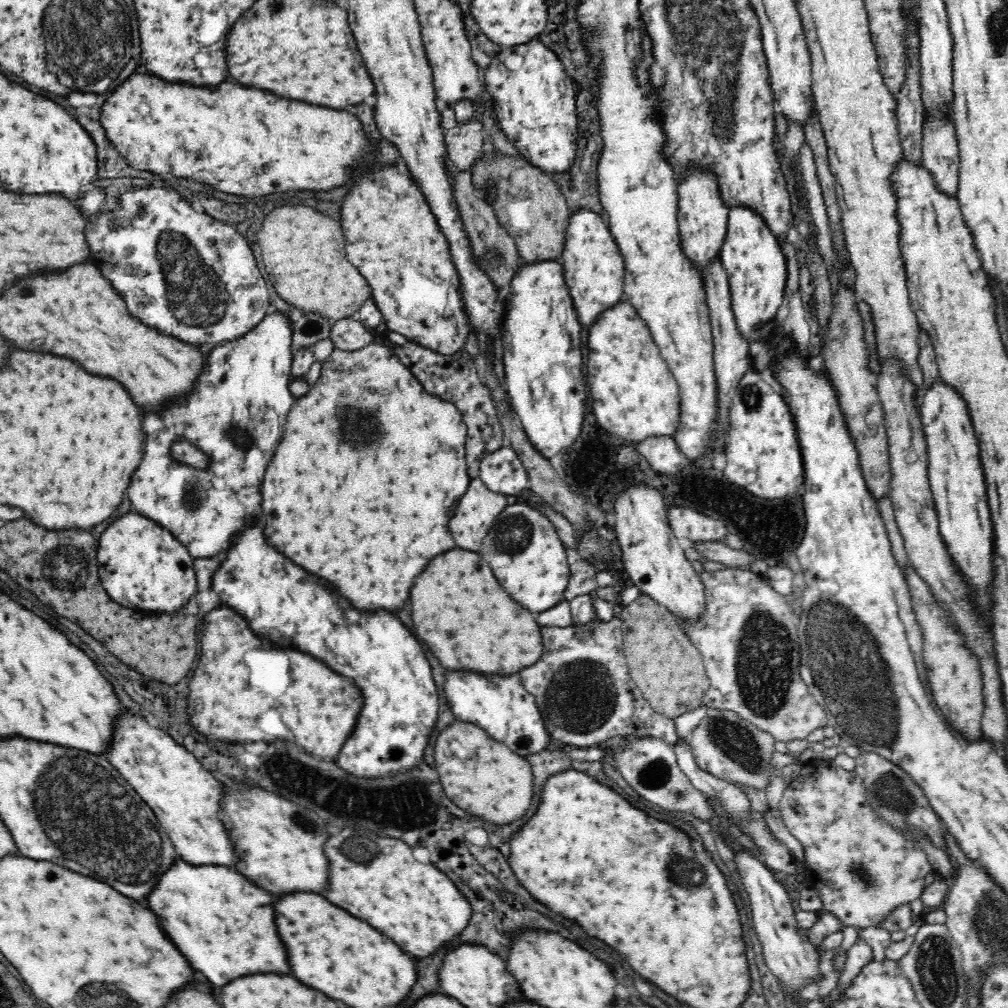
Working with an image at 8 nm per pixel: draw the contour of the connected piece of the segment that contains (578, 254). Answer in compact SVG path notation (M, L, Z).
M580 208L571 214L565 230L563 253L558 260L564 267L570 296L583 326L592 324L600 310L615 305L623 298L626 263L603 212Z

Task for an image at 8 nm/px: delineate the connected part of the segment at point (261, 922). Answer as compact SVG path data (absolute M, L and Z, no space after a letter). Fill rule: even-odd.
M176 855L146 896L146 904L190 966L218 986L236 974L252 974L252 970L288 972L284 948L276 938L272 898L232 868L220 864L194 866Z

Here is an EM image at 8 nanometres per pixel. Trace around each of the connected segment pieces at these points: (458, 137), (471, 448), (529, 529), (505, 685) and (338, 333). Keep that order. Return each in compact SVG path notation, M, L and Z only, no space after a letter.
M472 118L460 121L456 127L445 132L445 141L450 161L458 170L470 170L487 149L485 130L480 120Z
M406 338L406 344L400 344L400 346L392 343L390 348L400 361L408 362L408 366L416 370L416 378L424 384L424 388L430 394L448 394L440 398L448 398L446 401L459 408L468 431L465 446L468 474L472 479L478 477L481 460L503 447L504 429L502 429L500 410L494 405L494 398L488 386L480 380L470 352L462 347L455 353L444 354L432 347L424 347L412 338Z
M511 501L511 504L496 517L492 530L484 538L480 554L484 554L484 558L488 558L498 582L526 610L544 612L544 610L548 610L564 600L563 592L569 581L569 565L566 561L564 543L548 518L529 505Z
M468 670L462 676L450 674L450 680L445 682L445 698L448 698L448 704L456 718L478 724L492 738L504 742L520 756L528 756L532 752L546 749L549 745L551 736L545 727L535 697L525 690L518 674L500 676Z
M341 318L332 321L330 339L334 341L334 347L351 351L372 344L375 341L374 333L360 320Z

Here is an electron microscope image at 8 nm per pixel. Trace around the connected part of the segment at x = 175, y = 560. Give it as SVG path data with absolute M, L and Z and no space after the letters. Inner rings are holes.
M138 511L126 512L116 518L98 538L97 573L106 592L114 601L128 608L156 612L177 611L192 595L197 592L197 581L193 564L195 558L186 546L156 521L140 516Z

